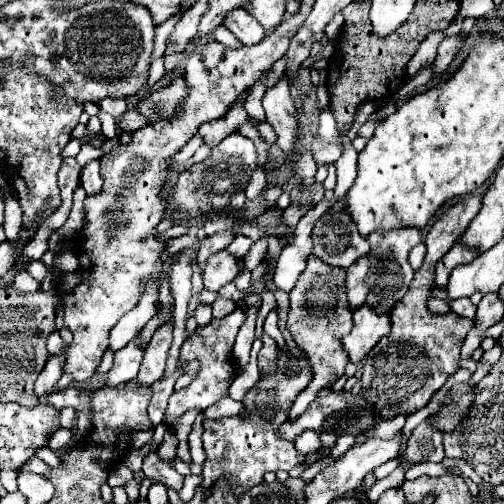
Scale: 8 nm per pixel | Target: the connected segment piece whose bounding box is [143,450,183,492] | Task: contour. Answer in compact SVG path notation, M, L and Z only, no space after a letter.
M157 450L149 452L147 458L143 460L143 472L149 480L153 480L155 484L163 484L169 490L179 492L183 488L183 476L167 462L163 462L157 454Z

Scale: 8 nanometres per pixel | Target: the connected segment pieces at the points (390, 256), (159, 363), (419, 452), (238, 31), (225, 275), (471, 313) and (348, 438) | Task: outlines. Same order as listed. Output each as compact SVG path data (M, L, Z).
M397 228L397 230L387 230L387 232L375 232L369 236L371 272L367 274L369 294L365 298L365 304L371 304L371 308L375 308L375 312L387 314L389 308L395 306L403 298L403 294L407 292L407 288L413 280L413 268L409 266L407 256L409 256L409 250L415 244L419 244L421 240L423 240L423 236L415 228Z
M165 324L161 328L157 328L157 332L153 334L151 342L145 348L143 364L141 364L139 376L135 378L137 384L141 384L141 386L153 386L153 382L163 378L167 350L171 346L171 340L173 340L173 326L171 324Z
M421 422L411 438L409 446L403 452L401 464L413 464L413 462L441 462L445 458L443 452L443 436L431 428L429 422Z
M235 8L235 10L227 12L223 24L235 34L235 38L243 46L259 44L265 38L265 30L261 28L261 24L249 12L245 12L243 8Z
M227 250L217 252L217 254L211 254L207 258L207 262L205 262L203 272L201 272L205 290L219 292L225 284L233 282L239 272L241 270L237 266L237 258L233 254L229 254Z
M459 298L459 300L453 300L453 302L449 302L449 306L451 306L451 310L455 312L455 314L459 314L459 316L465 316L465 318L475 318L475 306L473 306L473 302L469 300L469 298Z
M348 434L340 435L335 446L331 449L331 456L339 458L355 444L356 437Z

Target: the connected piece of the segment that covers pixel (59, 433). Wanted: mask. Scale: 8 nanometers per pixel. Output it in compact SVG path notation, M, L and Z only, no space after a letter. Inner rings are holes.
M57 428L51 432L51 436L47 438L47 446L53 450L53 452L61 452L69 442L71 442L73 434L71 430L65 430L65 428Z

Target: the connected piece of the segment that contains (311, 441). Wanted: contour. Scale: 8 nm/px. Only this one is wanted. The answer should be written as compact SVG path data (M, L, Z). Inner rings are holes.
M303 432L297 440L295 440L295 448L303 454L309 454L309 452L315 452L319 450L319 434L315 432Z

